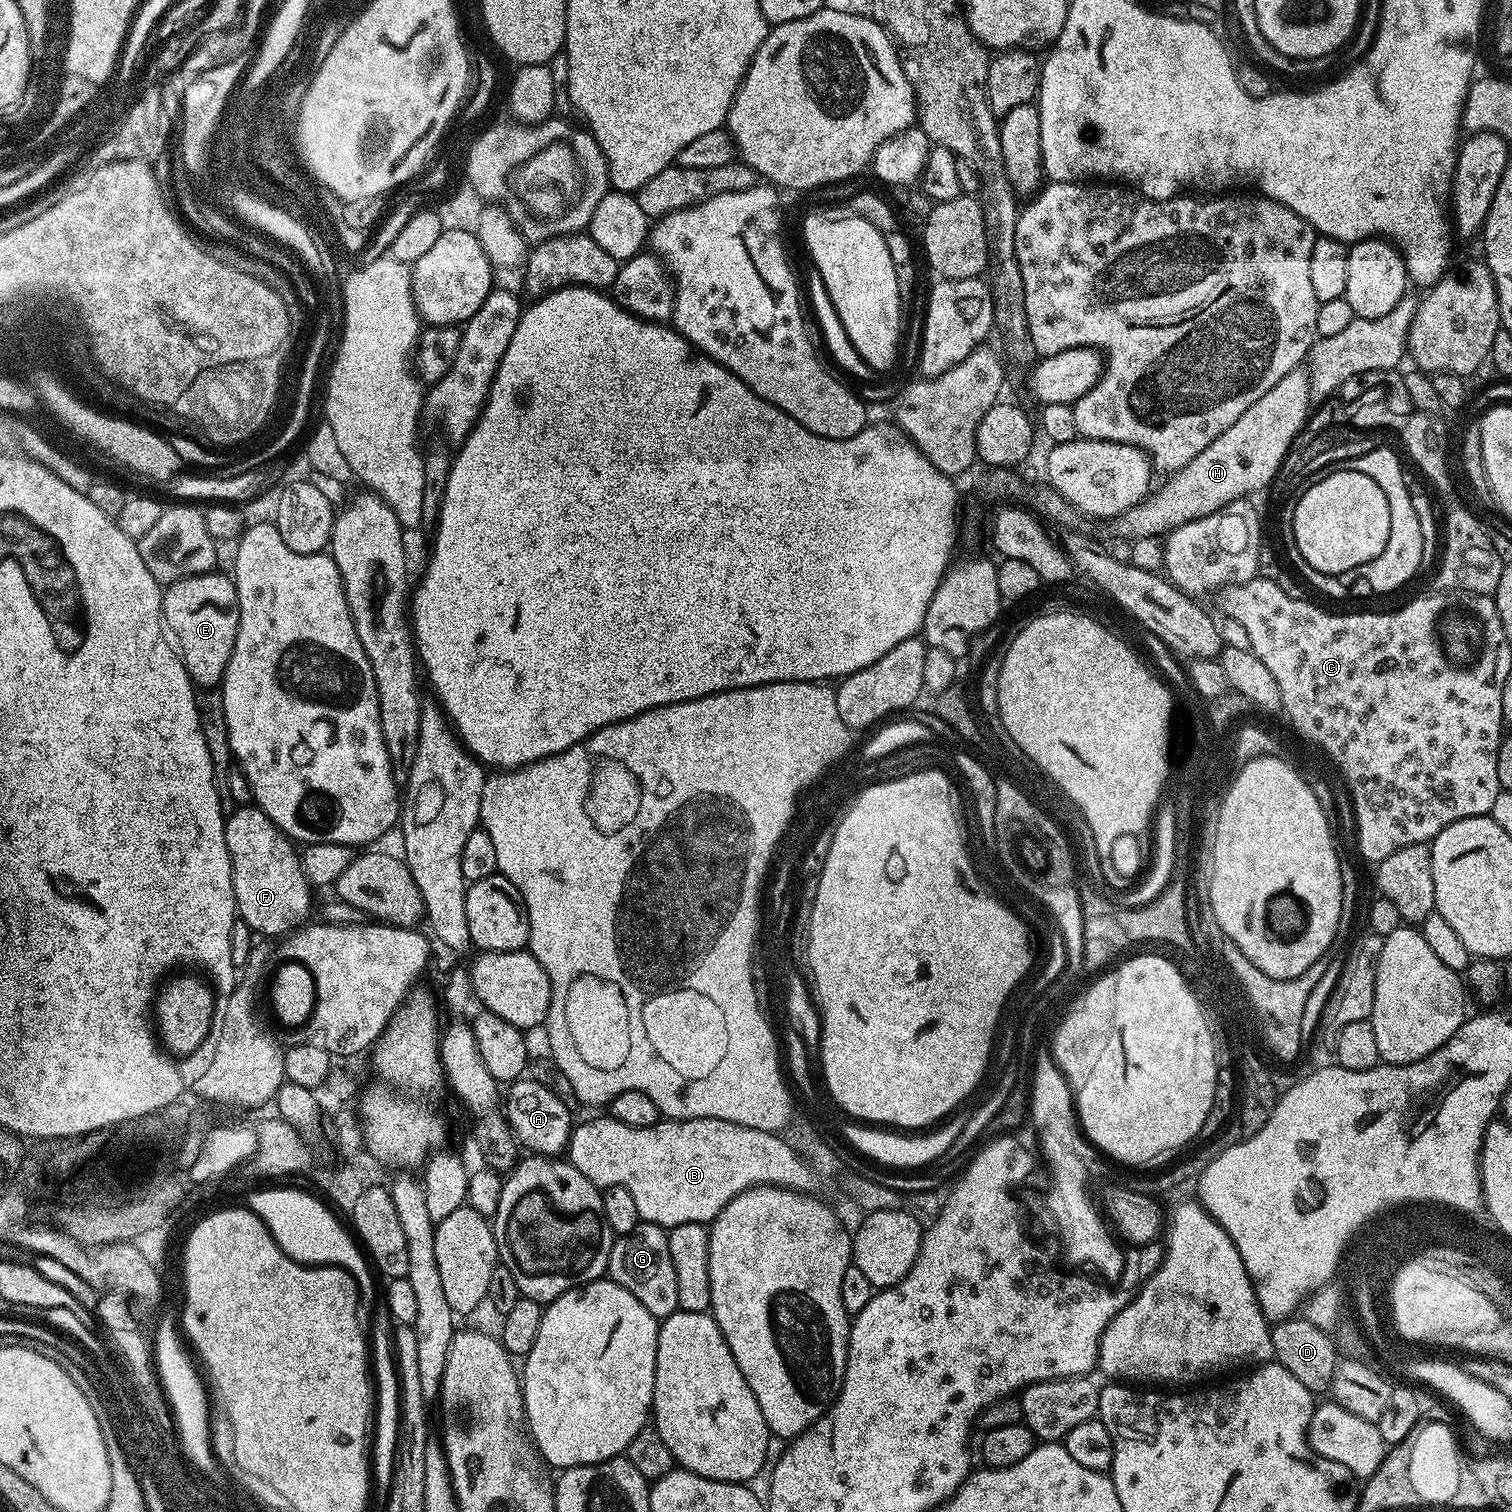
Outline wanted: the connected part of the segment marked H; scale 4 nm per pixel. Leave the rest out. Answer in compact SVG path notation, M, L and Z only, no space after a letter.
M1303 367L1290 370L1286 378L1270 386L1254 406L1248 407L1234 426L1226 426L1226 430L1222 430L1222 434L1218 434L1202 454L1195 456L1182 470L1169 475L1165 479L1168 481L1145 496L1141 504L1116 517L1114 527L1117 534L1125 536L1128 542L1159 537L1186 522L1201 520L1224 504L1251 497L1251 492L1266 487L1270 482L1272 484L1285 467L1284 459L1296 435L1303 430L1308 420L1308 407L1313 407L1313 404L1307 371Z

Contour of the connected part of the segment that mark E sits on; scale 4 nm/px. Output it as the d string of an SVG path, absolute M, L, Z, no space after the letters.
M213 570L167 585L162 592L162 620L178 645L180 659L183 660L193 685L204 690L215 689L223 681L230 654L234 654L234 638L238 634L240 603L236 593L236 581L231 575L224 573L223 576L220 570Z

